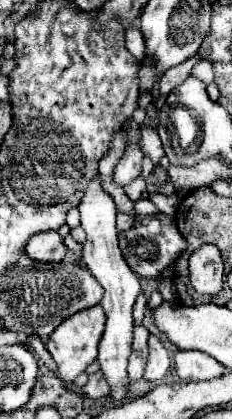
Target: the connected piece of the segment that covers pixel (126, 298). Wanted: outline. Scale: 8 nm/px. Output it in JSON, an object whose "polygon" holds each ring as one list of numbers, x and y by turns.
{"polygon":[[96,177,90,181,90,187,86,195,82,197,82,203,78,207,80,211,80,225,86,231,86,243,84,243,84,257,82,263,88,267,88,271,98,279,98,283,104,289,102,295,102,309,106,311,106,331,100,339,98,345,98,361,100,361,100,371,112,385,112,395,110,399,118,401,124,399,128,389,128,375,126,375,126,365,130,357,130,345,132,345,132,305,140,293,140,281,138,277,130,271,126,265,122,251,118,247,118,233,116,233,116,205,110,195,106,195,100,187,100,179]]}

